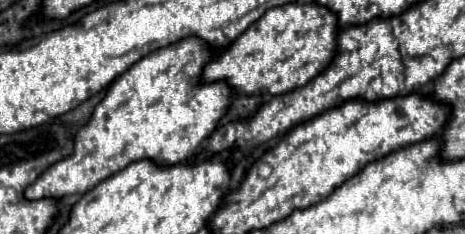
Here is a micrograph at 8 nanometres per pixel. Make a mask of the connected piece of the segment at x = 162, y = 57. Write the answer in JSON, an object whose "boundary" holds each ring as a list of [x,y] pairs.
{"boundary":[[[187,37],[161,51],[149,53],[129,67],[125,75],[113,81],[89,121],[77,129],[73,153],[45,169],[39,179],[25,189],[25,199],[37,201],[47,197],[61,199],[75,193],[83,195],[139,159],[149,159],[161,167],[191,159],[213,133],[231,101],[231,89],[223,81],[211,85],[199,83],[199,75],[213,53],[215,51],[205,47],[197,37]]]}

